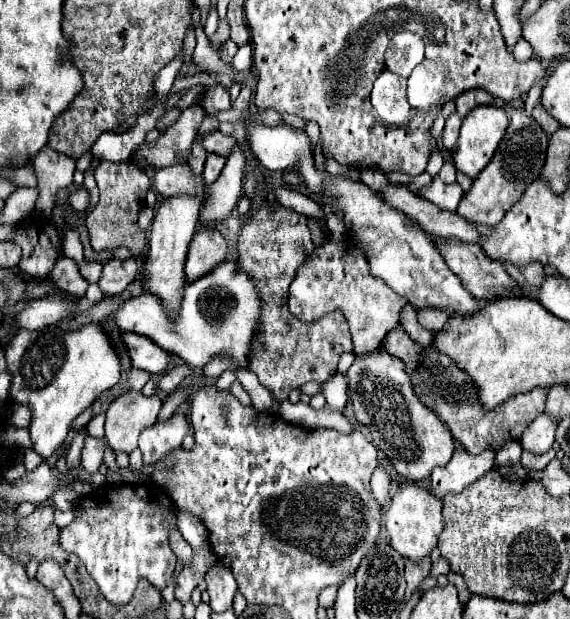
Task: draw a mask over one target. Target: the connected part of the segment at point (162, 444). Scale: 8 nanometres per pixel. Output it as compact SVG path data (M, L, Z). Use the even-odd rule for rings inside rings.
M174 414L170 420L146 428L140 434L140 450L144 456L144 464L154 464L170 450L180 448L188 432L190 432L190 424L182 414Z

